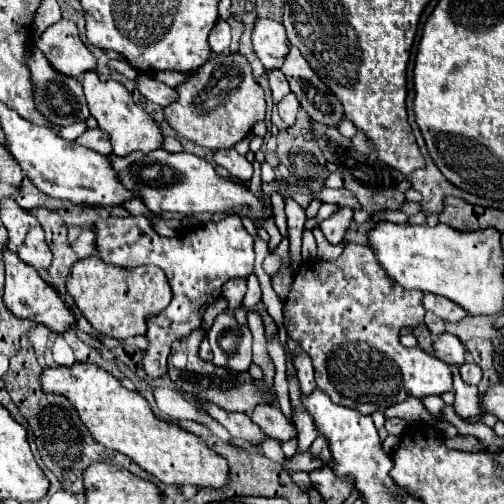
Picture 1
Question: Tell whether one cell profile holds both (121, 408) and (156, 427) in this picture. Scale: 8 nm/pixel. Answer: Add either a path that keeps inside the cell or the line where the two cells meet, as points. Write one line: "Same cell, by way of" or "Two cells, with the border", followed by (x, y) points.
Same cell, by way of (139, 419)

